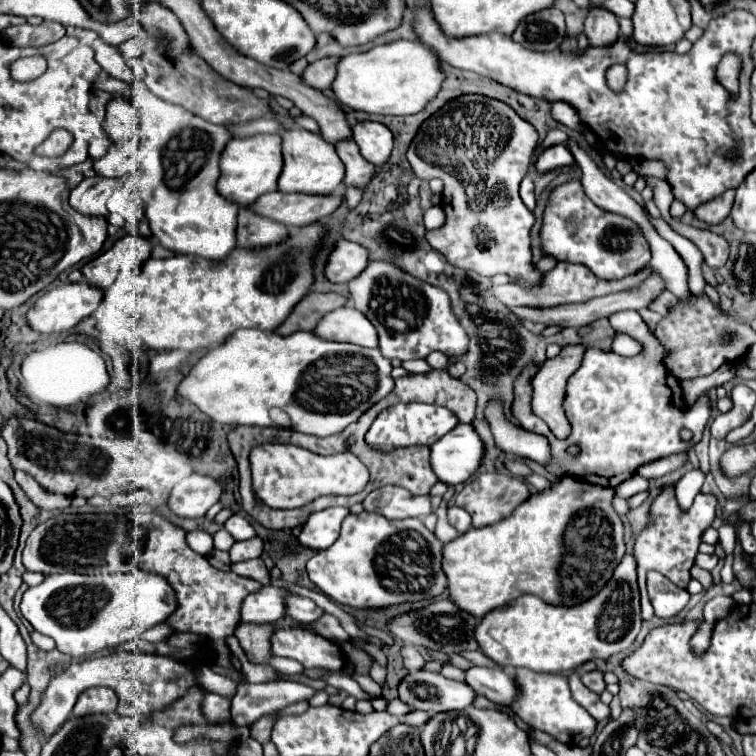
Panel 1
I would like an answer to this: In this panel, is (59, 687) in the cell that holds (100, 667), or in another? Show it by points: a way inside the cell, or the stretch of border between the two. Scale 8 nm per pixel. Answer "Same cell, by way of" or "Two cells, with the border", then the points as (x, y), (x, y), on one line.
Same cell, by way of (70, 683)

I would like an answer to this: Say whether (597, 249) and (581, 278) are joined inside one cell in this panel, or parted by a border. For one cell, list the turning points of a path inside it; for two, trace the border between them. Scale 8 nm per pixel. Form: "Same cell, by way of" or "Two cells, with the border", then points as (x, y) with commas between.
Two cells, with the border (559, 261), (583, 264), (598, 278), (606, 280), (625, 278), (628, 274), (633, 274), (649, 265)

